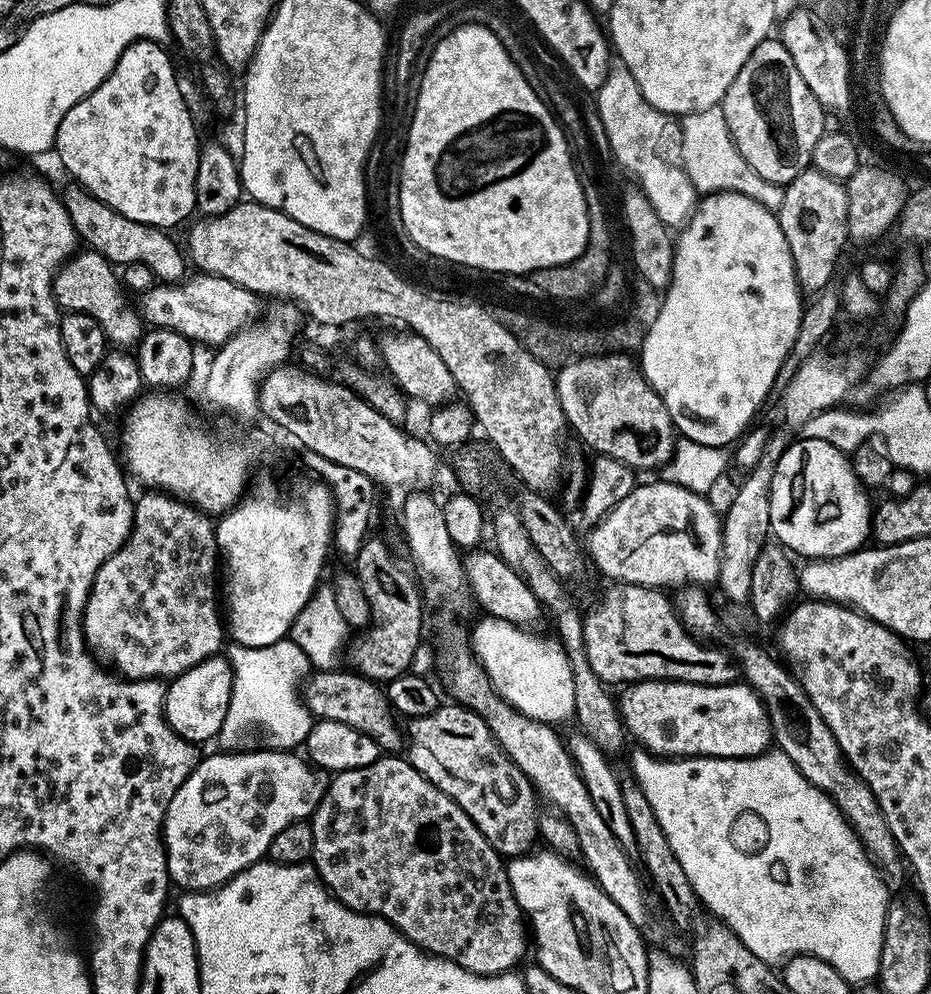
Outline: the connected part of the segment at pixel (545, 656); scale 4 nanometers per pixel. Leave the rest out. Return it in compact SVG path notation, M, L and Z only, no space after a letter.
M484 616L476 628L489 634L470 638L471 650L483 666L497 695L531 720L557 725L575 715L576 682L571 657L556 636L538 638L521 626L504 619Z

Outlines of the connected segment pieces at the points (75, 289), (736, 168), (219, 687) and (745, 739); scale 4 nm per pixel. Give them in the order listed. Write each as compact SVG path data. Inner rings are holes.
M80 250L64 261L52 280L52 293L64 312L90 314L90 318L94 318L94 322L102 326L109 345L117 349L135 349L146 331L146 324L141 319L137 305L135 303L132 305L127 300L129 297L122 287L117 269L109 264L102 254L91 250Z
M717 106L710 110L698 110L694 114L683 117L684 130L684 169L686 178L696 188L697 193L737 192L746 194L746 198L754 198L763 208L779 213L784 197L784 185L770 182L770 178L762 178L732 141L730 130L726 126L723 107Z
M223 655L211 656L198 666L186 670L167 685L164 693L164 717L182 739L203 745L203 740L216 740L224 725L232 693L232 665Z
M653 680L652 708L624 708L619 714L629 737L634 736L639 747L661 758L746 757L760 756L772 744L771 723L760 695L743 682L730 684L691 684L677 680Z

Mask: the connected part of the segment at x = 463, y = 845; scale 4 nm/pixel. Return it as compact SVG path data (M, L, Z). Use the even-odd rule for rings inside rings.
M384 754L365 768L335 773L327 781L324 797L316 808L316 812L311 816L310 823L314 830L314 850L310 863L319 874L321 882L341 904L353 908L356 912L368 912L371 916L380 916L388 920L410 943L417 944L421 952L429 956L440 956L444 960L453 960L458 966L479 976L511 973L515 969L512 967L523 958L524 947L527 944L529 947L530 944L530 936L526 931L526 917L520 911L512 893L505 861L500 853L492 849L490 842L486 842L478 826L470 822L467 814L445 792L435 788L426 778L422 778L422 774L418 774L418 770L414 770L414 766L408 763L403 755Z

